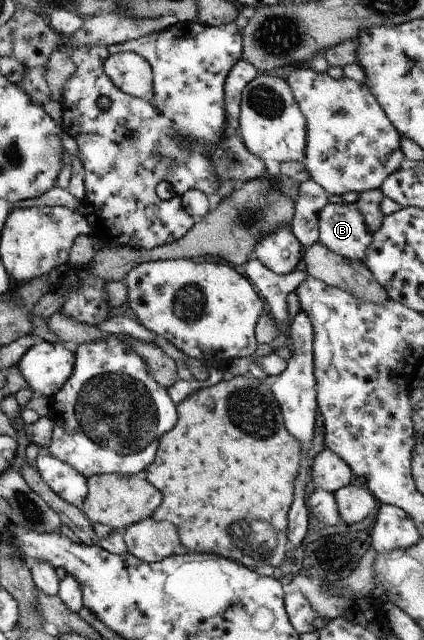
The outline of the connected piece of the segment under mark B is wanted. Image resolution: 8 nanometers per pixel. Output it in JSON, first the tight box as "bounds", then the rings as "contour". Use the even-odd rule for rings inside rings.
{"bounds":[319,202,373,262],"contour":[[[328,202],[319,213],[319,242],[347,260],[362,262],[368,256],[373,232],[368,229],[357,202]]]}

